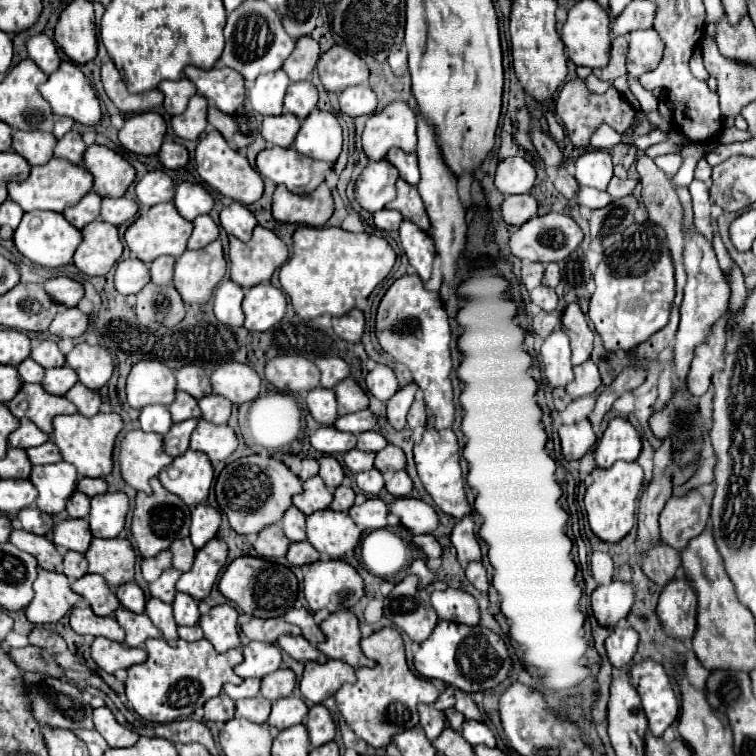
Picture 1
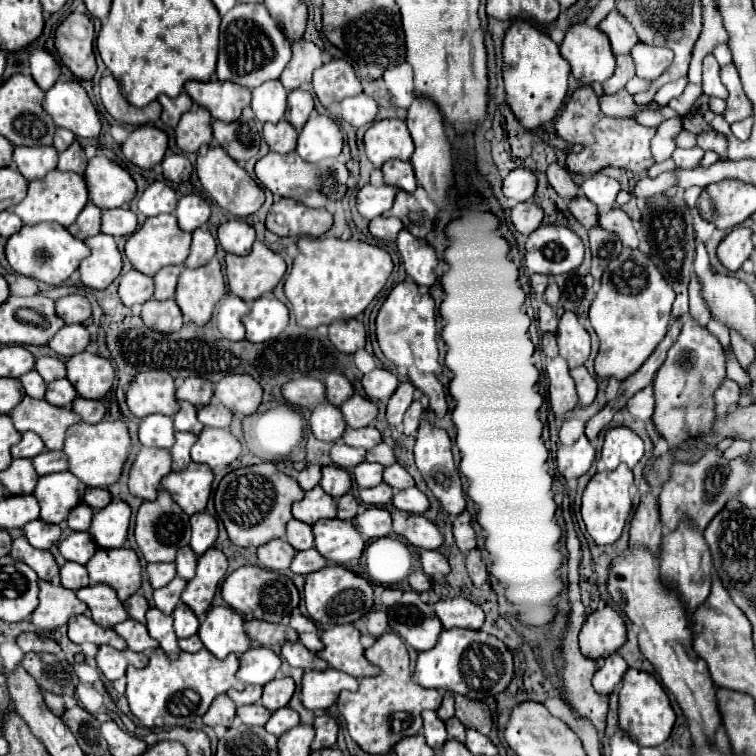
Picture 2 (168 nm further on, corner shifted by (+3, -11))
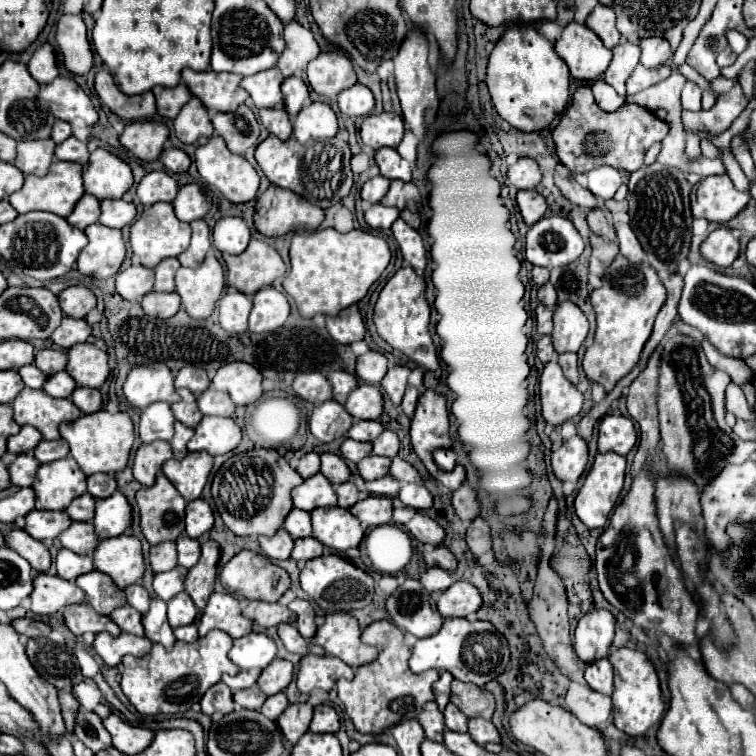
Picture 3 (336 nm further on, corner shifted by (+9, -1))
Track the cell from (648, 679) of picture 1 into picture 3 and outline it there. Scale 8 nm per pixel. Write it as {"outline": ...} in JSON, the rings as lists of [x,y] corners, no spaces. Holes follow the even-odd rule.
{"outline":[[[620,648],[614,654],[610,654],[610,662],[614,666],[614,692],[612,692],[612,704],[614,704],[614,724],[620,732],[628,736],[640,736],[650,726],[654,726],[664,716],[664,700],[660,692],[660,680],[652,666],[652,662],[646,658],[646,654]]]}

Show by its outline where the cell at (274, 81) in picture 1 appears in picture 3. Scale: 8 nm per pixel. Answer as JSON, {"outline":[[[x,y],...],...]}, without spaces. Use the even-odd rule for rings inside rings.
{"outline":[[[274,66],[266,72],[246,76],[240,86],[252,96],[256,108],[278,108],[282,104],[282,72]]]}

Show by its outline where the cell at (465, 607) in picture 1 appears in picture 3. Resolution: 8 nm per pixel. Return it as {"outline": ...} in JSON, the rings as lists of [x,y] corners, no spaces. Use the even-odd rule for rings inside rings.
{"outline":[[[454,582],[448,590],[438,596],[438,610],[444,618],[452,616],[470,616],[482,604],[478,588],[470,582]]]}

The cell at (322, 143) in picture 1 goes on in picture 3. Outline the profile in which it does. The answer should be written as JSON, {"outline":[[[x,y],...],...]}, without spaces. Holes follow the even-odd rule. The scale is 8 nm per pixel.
{"outline":[[[306,102],[294,120],[294,138],[302,144],[308,140],[334,138],[338,132],[338,118],[326,102]]]}

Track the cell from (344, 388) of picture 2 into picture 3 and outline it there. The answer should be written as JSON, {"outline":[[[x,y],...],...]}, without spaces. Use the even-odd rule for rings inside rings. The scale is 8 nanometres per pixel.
{"outline":[[[332,370],[332,372],[326,374],[326,378],[328,378],[328,382],[332,384],[332,398],[334,398],[336,402],[340,402],[340,404],[348,398],[348,394],[350,394],[350,392],[354,390],[354,386],[358,384],[356,378],[354,378],[352,374],[344,372],[344,370]]]}

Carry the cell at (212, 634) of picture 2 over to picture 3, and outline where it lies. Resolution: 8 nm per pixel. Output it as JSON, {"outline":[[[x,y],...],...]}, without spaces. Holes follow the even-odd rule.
{"outline":[[[214,592],[208,600],[208,606],[196,618],[198,634],[206,636],[210,630],[222,630],[230,638],[242,638],[252,632],[252,622],[242,616],[240,604],[232,594]]]}

